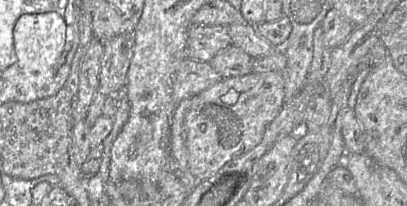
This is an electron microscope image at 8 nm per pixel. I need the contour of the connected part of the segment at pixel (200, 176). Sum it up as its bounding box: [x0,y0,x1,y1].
[185,72,285,181]

